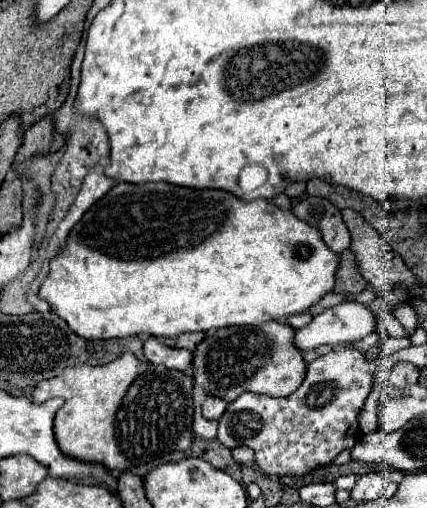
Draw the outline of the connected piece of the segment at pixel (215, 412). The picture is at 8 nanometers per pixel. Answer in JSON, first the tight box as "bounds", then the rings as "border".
{"bounds":[202,394,228,420],"border":[[[206,394],[204,402],[202,402],[202,414],[204,414],[204,418],[218,420],[218,418],[222,416],[222,412],[226,410],[226,404],[228,404],[228,402],[224,402],[224,400],[220,400],[220,398],[214,398],[214,396]]]}

